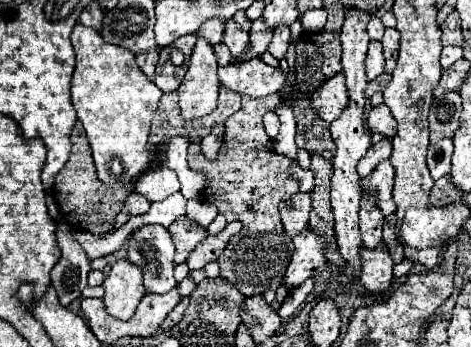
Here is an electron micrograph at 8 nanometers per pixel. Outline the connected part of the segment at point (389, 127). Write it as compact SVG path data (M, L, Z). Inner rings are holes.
M382 103L378 107L372 107L372 111L368 113L368 129L372 133L382 133L388 139L396 135L396 119L392 117L388 105Z

